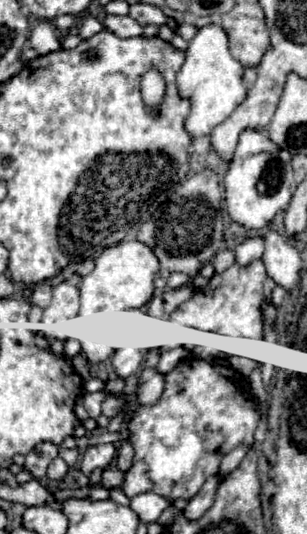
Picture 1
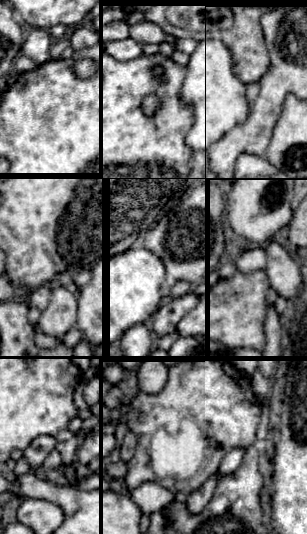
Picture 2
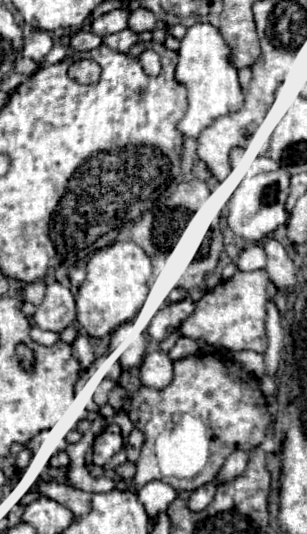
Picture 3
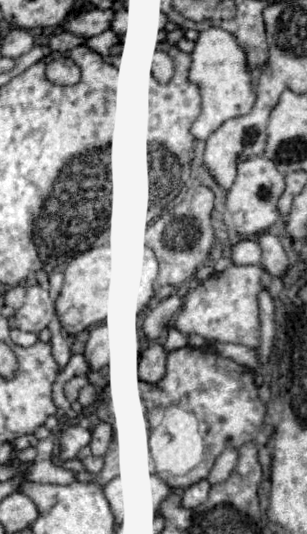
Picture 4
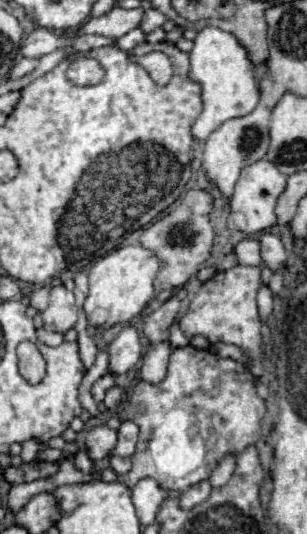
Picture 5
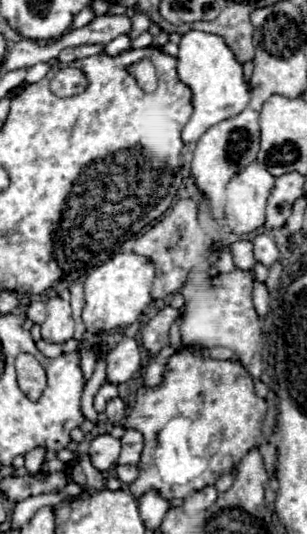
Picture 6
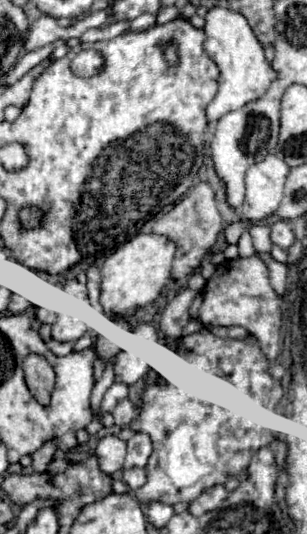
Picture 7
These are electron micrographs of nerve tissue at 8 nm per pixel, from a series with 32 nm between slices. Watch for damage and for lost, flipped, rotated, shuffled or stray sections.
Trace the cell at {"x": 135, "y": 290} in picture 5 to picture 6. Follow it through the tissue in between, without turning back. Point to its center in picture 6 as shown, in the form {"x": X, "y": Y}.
{"x": 116, "y": 293}

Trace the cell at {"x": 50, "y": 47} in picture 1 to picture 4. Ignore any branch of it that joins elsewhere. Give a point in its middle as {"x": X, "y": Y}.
{"x": 19, "y": 41}

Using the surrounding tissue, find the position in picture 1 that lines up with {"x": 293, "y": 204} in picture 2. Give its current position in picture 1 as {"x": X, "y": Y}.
{"x": 290, "y": 187}

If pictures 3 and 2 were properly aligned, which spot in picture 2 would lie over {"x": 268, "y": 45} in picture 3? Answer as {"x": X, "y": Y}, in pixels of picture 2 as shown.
{"x": 277, "y": 57}

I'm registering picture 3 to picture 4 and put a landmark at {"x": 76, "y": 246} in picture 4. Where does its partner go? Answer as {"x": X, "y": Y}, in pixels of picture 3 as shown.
{"x": 95, "y": 241}

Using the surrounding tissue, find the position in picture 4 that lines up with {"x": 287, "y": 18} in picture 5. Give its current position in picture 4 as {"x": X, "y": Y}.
{"x": 287, "y": 17}

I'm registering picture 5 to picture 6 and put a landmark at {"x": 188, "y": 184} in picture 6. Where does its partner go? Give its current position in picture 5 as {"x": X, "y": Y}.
{"x": 197, "y": 179}

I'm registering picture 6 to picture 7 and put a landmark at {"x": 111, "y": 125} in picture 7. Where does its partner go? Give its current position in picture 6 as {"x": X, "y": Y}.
{"x": 90, "y": 143}

